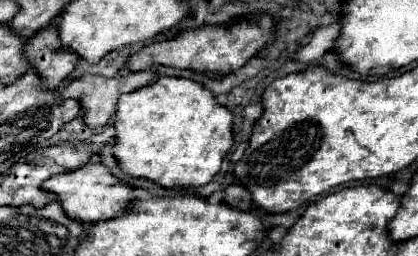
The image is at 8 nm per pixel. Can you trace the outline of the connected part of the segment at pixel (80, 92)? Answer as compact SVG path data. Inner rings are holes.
M137 71L137 73L119 73L115 77L101 75L83 75L63 89L65 97L77 99L85 109L85 123L89 127L99 127L109 123L115 117L117 101L123 93L141 89L157 77L155 71Z

